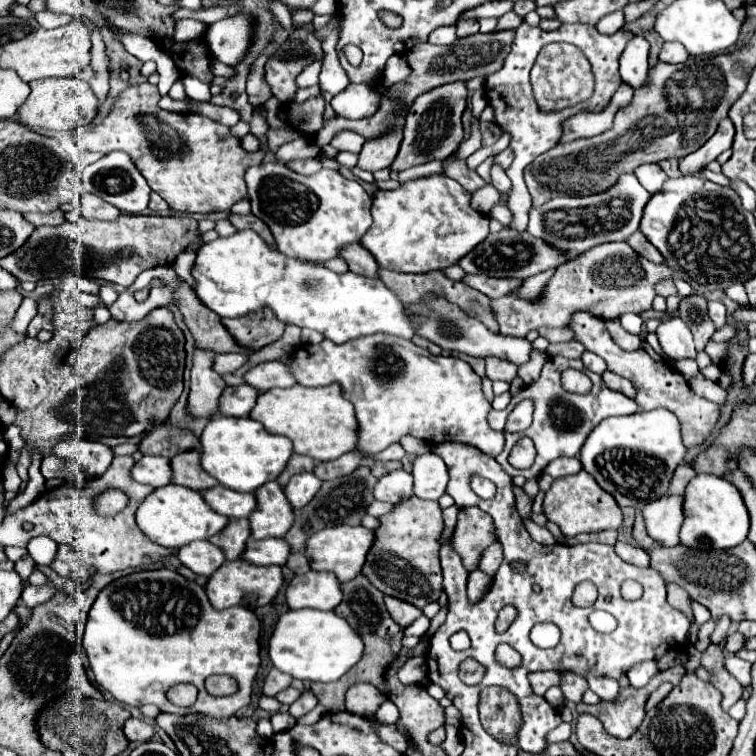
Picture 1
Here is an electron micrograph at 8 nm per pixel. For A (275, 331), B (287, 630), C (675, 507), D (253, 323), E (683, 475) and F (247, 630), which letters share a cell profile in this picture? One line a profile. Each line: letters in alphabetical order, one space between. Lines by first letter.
A D
B
C
E
F

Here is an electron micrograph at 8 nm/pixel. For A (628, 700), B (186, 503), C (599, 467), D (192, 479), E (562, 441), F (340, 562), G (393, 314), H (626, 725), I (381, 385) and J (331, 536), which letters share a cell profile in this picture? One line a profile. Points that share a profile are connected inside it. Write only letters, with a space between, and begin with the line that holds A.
A H
B
C
D
E
F J
G
I

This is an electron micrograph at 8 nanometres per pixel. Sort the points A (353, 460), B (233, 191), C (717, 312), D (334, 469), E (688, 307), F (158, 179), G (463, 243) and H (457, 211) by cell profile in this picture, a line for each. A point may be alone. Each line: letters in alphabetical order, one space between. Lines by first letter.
A D
B F
C
E
G H

